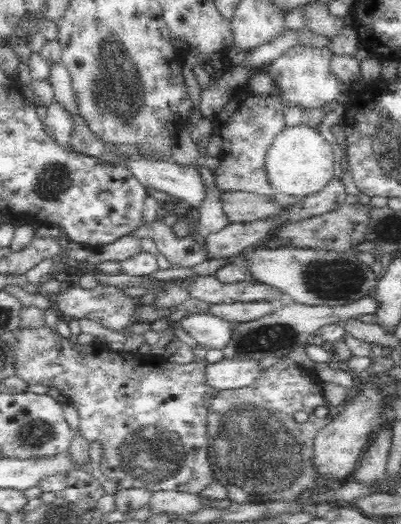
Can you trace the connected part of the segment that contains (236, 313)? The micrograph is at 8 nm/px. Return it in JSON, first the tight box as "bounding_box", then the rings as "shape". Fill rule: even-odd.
{"bounding_box":[208,300,279,323],"shape":[[[277,300],[250,301],[250,302],[232,302],[210,304],[208,314],[214,317],[220,317],[224,321],[240,323],[250,321],[262,315],[272,313],[279,306]]]}

